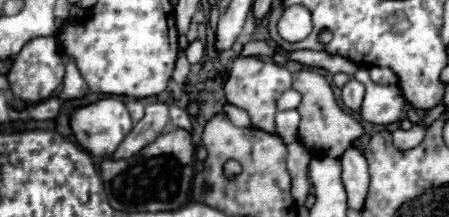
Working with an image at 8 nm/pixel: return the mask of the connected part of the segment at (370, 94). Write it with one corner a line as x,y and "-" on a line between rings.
359,68
355,78
359,82
363,82
365,88
367,88
365,100
363,100
363,106
360,109
360,115
364,121
381,125
393,124
393,122
401,120
401,114
403,114
403,96
401,96
397,86
375,84
369,78
367,68

